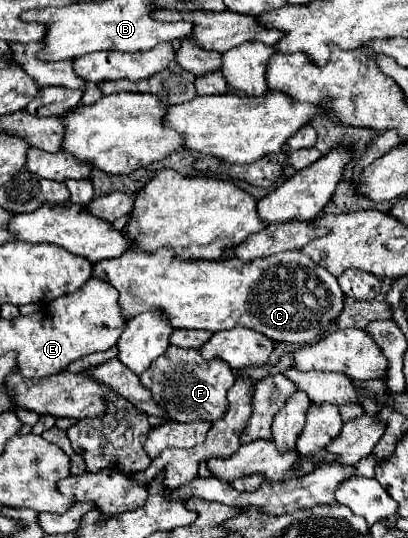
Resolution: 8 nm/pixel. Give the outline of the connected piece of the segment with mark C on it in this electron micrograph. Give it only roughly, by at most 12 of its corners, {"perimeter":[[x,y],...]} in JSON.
{"perimeter":[[167,249],[95,263],[127,321],[241,325],[301,345],[345,301],[299,249],[239,263]]}

